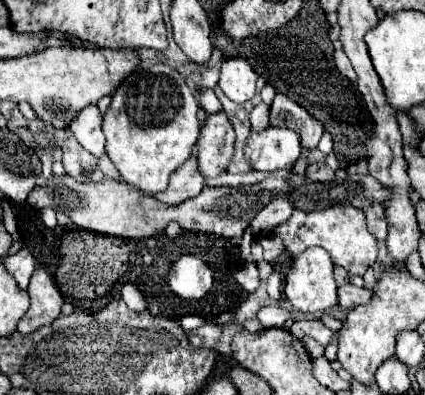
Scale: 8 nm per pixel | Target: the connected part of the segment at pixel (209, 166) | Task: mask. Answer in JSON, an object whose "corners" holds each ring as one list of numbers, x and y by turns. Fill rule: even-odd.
{"corners":[[225,112,209,114,203,122,199,146,199,170,205,176,219,176,227,172,235,152,235,132]]}

